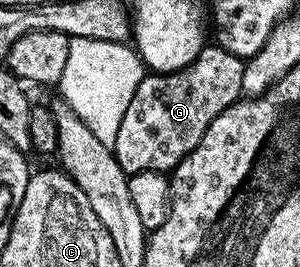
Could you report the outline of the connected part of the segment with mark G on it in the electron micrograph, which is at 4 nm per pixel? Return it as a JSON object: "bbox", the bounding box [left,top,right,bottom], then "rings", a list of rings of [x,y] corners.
{"bbox":[113,46,244,176],"rings":[[[204,46],[201,54],[197,54],[197,58],[181,70],[144,75],[143,81],[137,86],[137,94],[133,94],[133,102],[129,102],[129,110],[125,110],[125,118],[121,118],[113,145],[115,160],[121,170],[132,176],[142,172],[167,174],[176,168],[199,145],[213,120],[244,95],[243,65],[240,57],[229,54],[224,48]]]}

